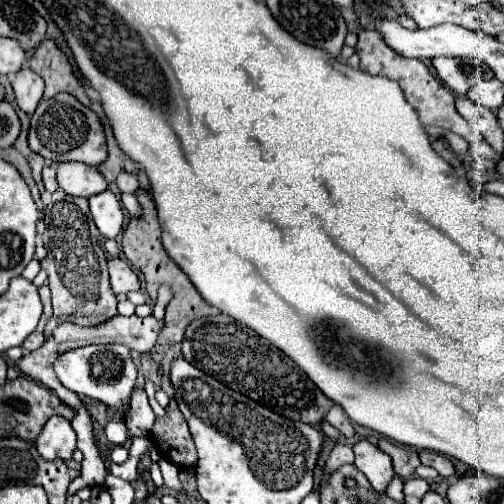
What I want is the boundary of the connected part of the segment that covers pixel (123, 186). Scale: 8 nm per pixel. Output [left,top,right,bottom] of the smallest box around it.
[116,171,138,193]

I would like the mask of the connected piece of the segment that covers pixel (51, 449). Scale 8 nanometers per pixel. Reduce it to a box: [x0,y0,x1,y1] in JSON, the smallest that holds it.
[36,415,76,461]

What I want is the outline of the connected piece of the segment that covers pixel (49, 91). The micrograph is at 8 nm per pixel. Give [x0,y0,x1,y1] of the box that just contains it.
[28,39,90,105]

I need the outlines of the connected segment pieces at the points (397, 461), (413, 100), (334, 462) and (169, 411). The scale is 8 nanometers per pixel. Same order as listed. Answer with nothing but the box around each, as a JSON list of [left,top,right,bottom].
[[378,439,420,479],[356,29,503,163],[326,445,354,475],[150,399,198,467]]

